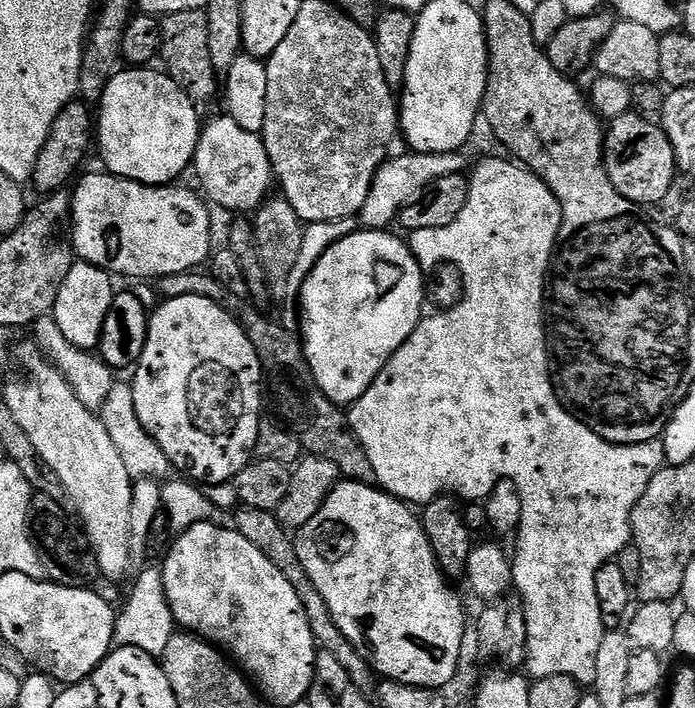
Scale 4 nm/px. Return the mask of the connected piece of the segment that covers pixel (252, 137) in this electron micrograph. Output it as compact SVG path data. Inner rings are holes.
M220 114L217 120L203 125L196 147L194 173L204 187L203 195L213 205L225 208L232 214L252 214L269 199L274 188L272 163L266 154L263 139L257 133L242 130L234 118ZM269 191L269 192L268 192ZM208 196L209 197L208 197ZM212 200L213 201L212 201Z

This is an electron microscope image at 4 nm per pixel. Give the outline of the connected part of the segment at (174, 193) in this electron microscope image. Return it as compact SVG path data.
M104 170L99 171L92 172L89 176L81 175L80 185L76 192L71 193L70 239L75 255L83 263L98 266L117 277L133 276L136 280L150 282L158 281L161 276L191 272L199 269L199 264L209 263L214 252L212 220L208 217L209 205L199 195L196 197L188 188L176 188L180 186L139 184L133 180L124 180L121 176L113 176Z

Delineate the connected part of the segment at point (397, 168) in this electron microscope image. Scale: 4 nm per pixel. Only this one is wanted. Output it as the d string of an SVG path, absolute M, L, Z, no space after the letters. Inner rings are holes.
M409 151L408 156L396 156L385 160L384 165L374 174L370 194L358 217L359 223L368 230L388 230L400 219L401 212L409 208L438 178L447 178L449 174L464 172L469 167L463 151L447 152L437 156L427 156L421 152ZM468 164L468 165L467 165ZM364 223L364 224L363 224Z

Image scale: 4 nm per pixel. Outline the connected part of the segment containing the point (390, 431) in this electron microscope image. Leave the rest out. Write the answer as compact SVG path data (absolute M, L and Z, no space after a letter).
M484 160L476 169L473 167L468 182L466 206L462 206L462 214L450 222L450 226L442 226L434 230L418 230L414 233L414 251L416 259L424 266L453 264L464 279L464 301L458 306L437 311L436 316L425 315L420 325L406 338L406 342L390 358L390 362L378 374L378 378L362 394L362 398L351 405L346 419L356 436L356 441L364 447L366 458L370 458L370 466L374 466L376 484L385 492L389 492L398 500L409 506L423 506L439 496L451 494L464 502L484 502L502 480L512 480L516 493L522 502L522 518L515 533L516 556L511 557L512 583L518 595L519 603L524 609L526 630L528 631L527 675L532 680L541 680L551 676L565 676L575 680L581 686L591 686L594 682L594 662L598 662L598 646L602 646L605 634L604 619L598 610L598 594L594 590L594 582L598 570L603 564L615 561L620 551L629 547L632 530L632 511L634 506L646 494L646 486L665 467L664 445L660 440L652 440L648 444L611 444L601 438L594 429L579 415L573 414L562 403L556 394L556 386L552 379L550 353L548 351L548 334L544 314L544 285L552 257L556 251L556 242L560 238L562 226L562 206L558 198L537 178L530 169L519 163L508 160Z

